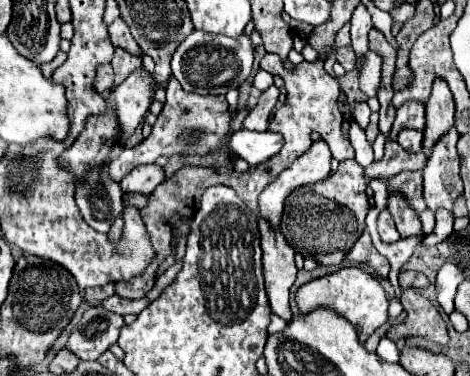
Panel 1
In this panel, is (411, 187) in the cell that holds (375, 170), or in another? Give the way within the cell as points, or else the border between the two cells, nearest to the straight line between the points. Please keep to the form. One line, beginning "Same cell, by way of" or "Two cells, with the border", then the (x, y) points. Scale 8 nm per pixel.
Two cells, with the border (387, 182), (389, 182), (393, 177), (395, 177), (395, 175), (401, 173), (401, 171), (422, 172)

